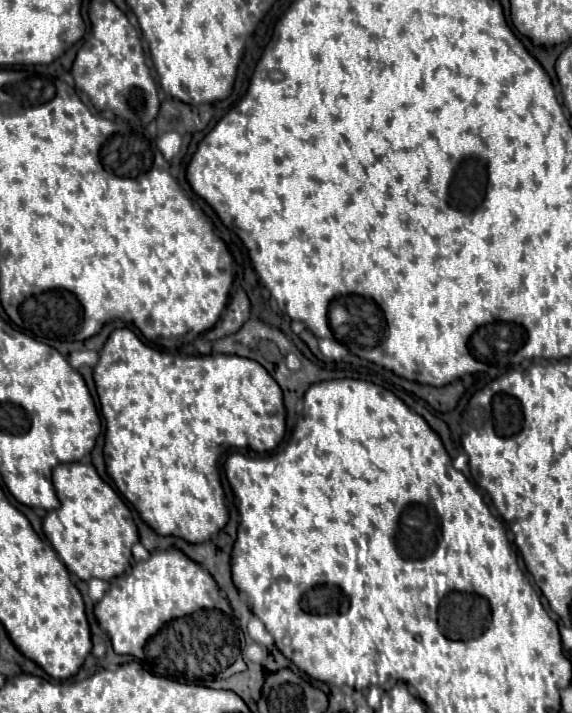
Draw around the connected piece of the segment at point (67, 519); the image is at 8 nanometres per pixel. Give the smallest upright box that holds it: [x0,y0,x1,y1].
[43,462,139,582]

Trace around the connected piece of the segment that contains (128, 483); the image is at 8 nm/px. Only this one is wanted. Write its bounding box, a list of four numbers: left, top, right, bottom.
[93,328,285,544]

